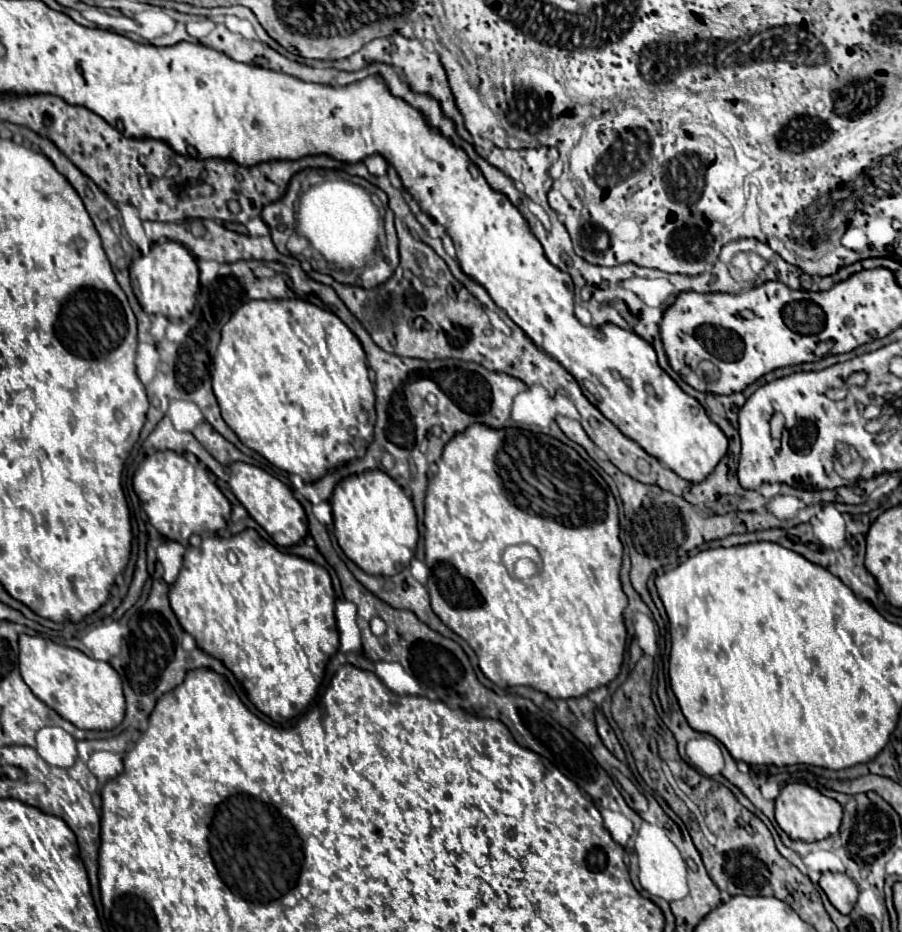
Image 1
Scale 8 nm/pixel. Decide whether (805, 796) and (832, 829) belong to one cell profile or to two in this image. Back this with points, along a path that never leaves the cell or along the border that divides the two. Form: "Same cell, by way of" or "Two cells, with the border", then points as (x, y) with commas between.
Same cell, by way of (822, 815)

